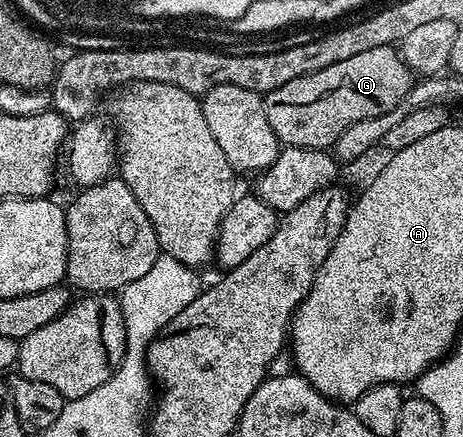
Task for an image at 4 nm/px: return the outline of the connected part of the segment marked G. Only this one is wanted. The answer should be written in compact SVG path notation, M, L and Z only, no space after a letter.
M384 45L371 47L371 51L362 51L359 55L351 55L351 59L343 59L340 63L331 63L331 67L323 67L323 71L299 75L299 79L291 79L291 83L275 87L275 91L264 94L263 98L267 120L282 146L294 145L329 151L336 146L339 135L343 135L347 127L363 119L375 119L375 115L389 113L392 109L401 109L414 84L415 75L402 60L400 52L392 45Z

